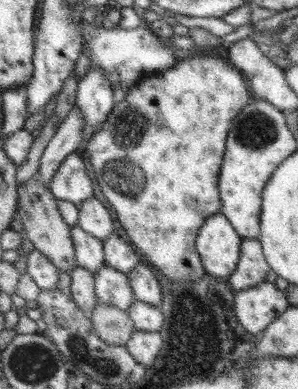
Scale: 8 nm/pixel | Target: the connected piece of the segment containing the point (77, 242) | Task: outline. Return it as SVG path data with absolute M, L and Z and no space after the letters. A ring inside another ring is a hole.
M78 225L70 227L70 234L78 266L94 275L97 269L104 266L103 242L93 234L83 231Z

